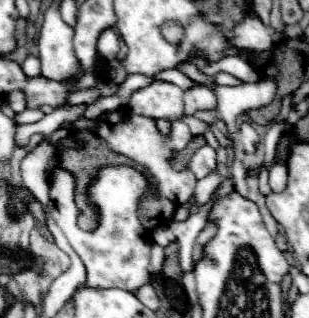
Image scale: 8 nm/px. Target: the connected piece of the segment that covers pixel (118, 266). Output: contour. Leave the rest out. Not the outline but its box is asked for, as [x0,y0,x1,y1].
[49,166,151,294]

